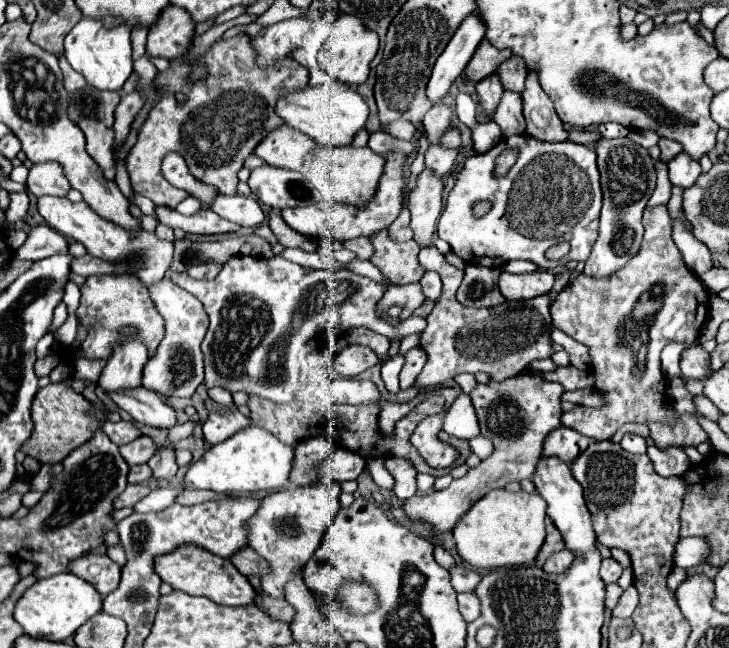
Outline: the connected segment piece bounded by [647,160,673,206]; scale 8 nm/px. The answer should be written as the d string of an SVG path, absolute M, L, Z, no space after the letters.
M655 160L655 168L657 168L657 188L649 200L647 206L657 206L657 204L667 204L671 198L671 182L667 178L667 164L665 162L657 162Z

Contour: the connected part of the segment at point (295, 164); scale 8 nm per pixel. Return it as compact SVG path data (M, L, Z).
M281 126L281 128L275 128L273 132L269 132L269 136L265 136L265 140L261 140L261 144L257 144L253 154L259 156L261 160L265 160L265 164L269 164L269 166L297 170L301 166L303 158L309 156L309 152L317 150L317 148L319 146L309 136L305 136L299 130L293 130L289 126Z

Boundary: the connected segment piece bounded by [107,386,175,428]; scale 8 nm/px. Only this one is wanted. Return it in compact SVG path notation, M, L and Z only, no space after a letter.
M133 388L133 392L107 392L107 396L125 412L129 412L137 422L169 428L175 424L175 410L161 400L155 392L147 388Z

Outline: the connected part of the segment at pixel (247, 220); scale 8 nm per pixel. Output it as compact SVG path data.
M219 194L211 206L213 212L217 212L219 216L223 216L225 220L231 220L239 226L247 226L247 228L255 228L263 222L265 214L259 206L259 202L255 198L247 198L247 196L223 196Z

